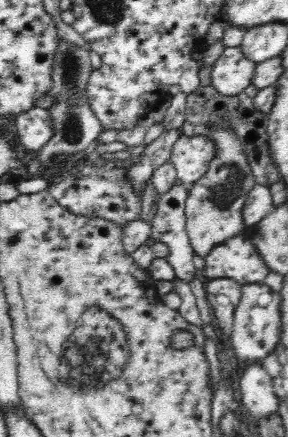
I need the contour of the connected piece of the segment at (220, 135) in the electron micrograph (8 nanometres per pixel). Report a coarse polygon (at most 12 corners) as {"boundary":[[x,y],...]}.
{"boundary":[[227,119],[185,121],[214,146],[185,200],[186,232],[204,257],[246,233],[241,212],[256,179]]}

